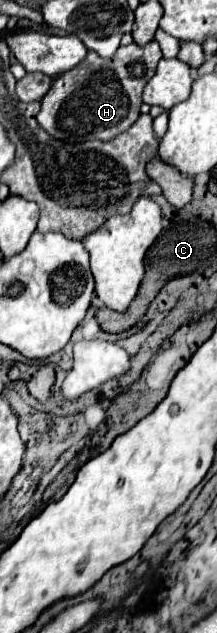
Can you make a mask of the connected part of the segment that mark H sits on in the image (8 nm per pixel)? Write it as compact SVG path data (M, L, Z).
M156 40L146 46L130 44L120 46L112 58L100 58L96 52L88 52L80 66L74 66L68 74L54 80L50 92L42 98L42 110L38 112L38 124L56 140L62 142L108 142L128 130L140 116L142 90L152 78L162 52Z

